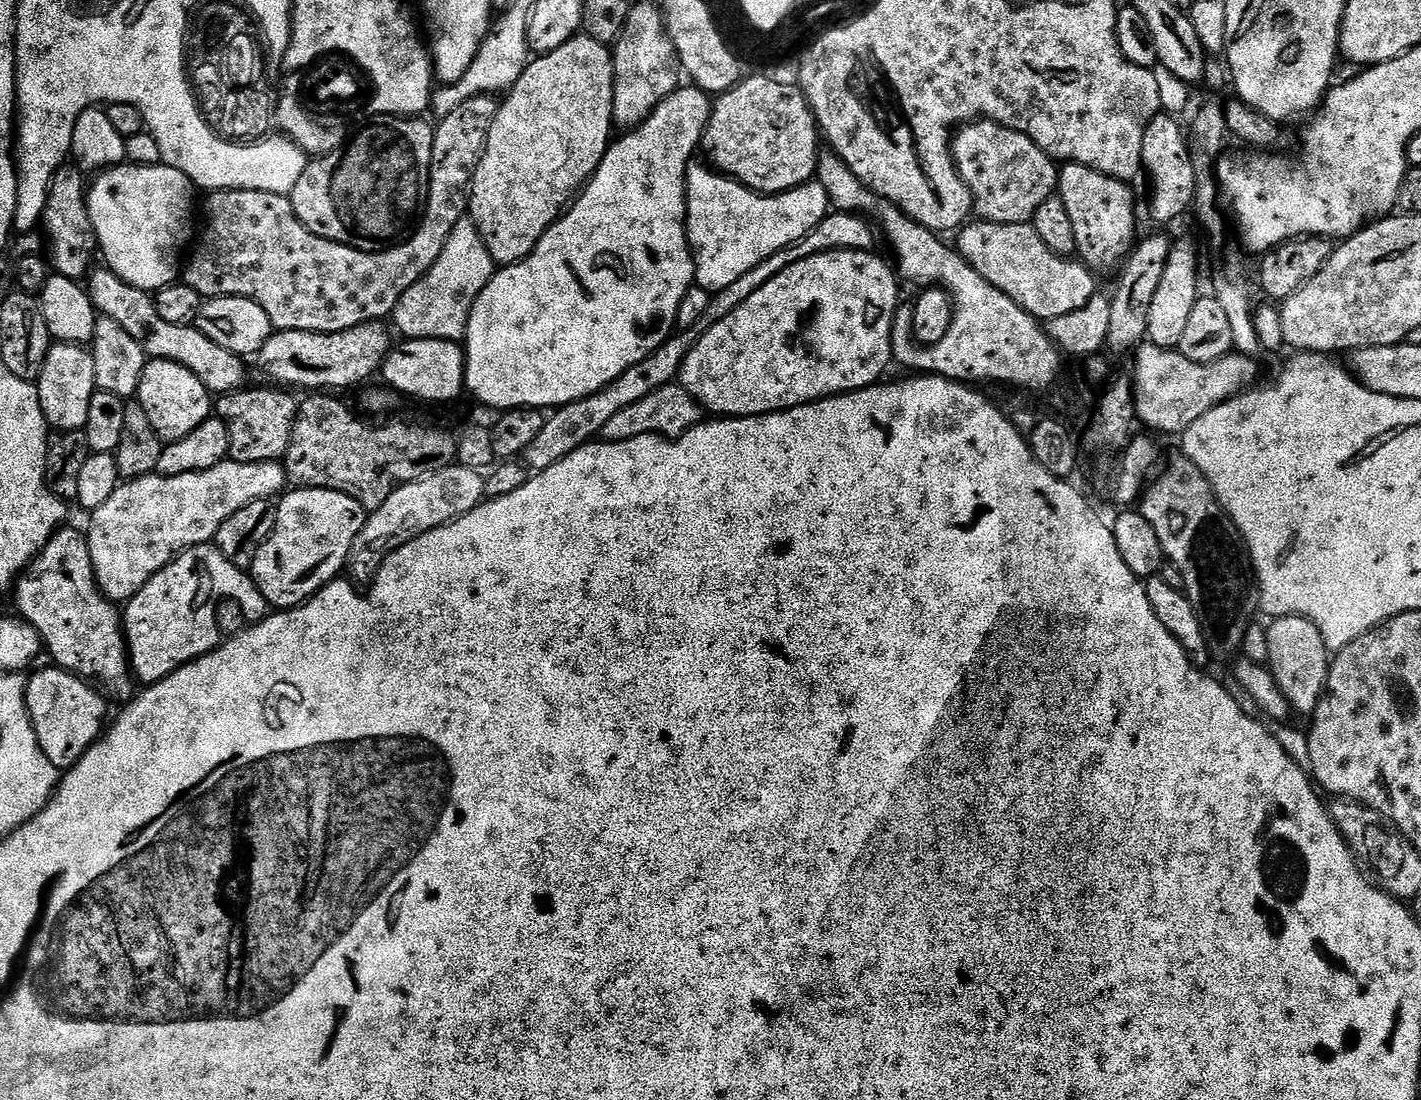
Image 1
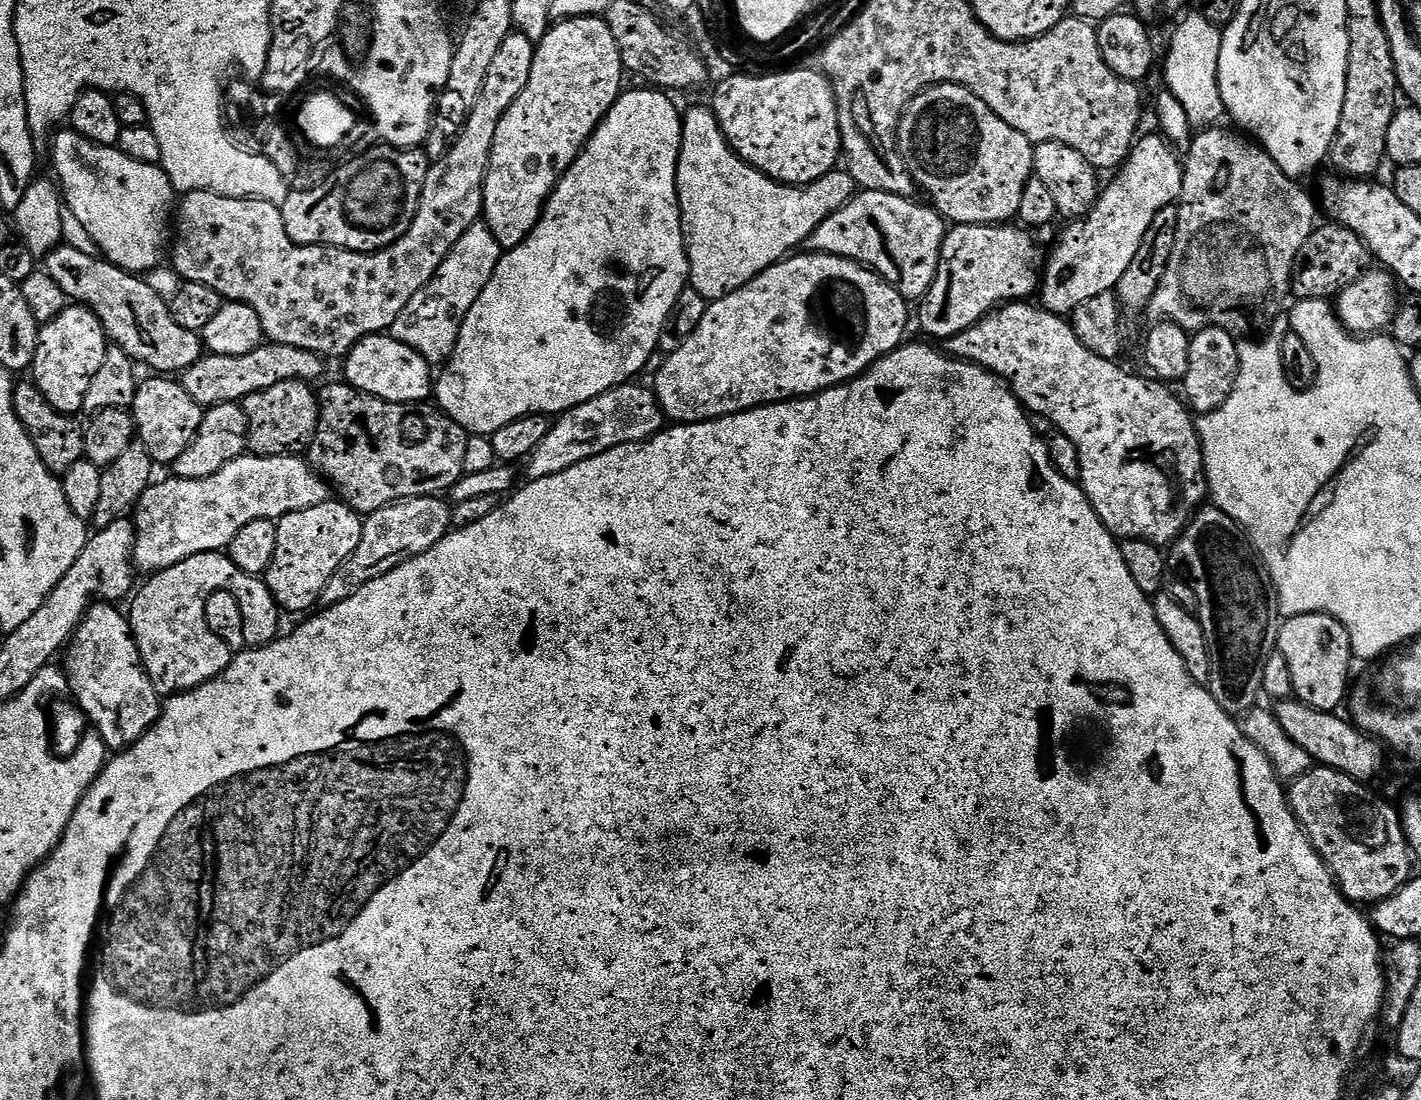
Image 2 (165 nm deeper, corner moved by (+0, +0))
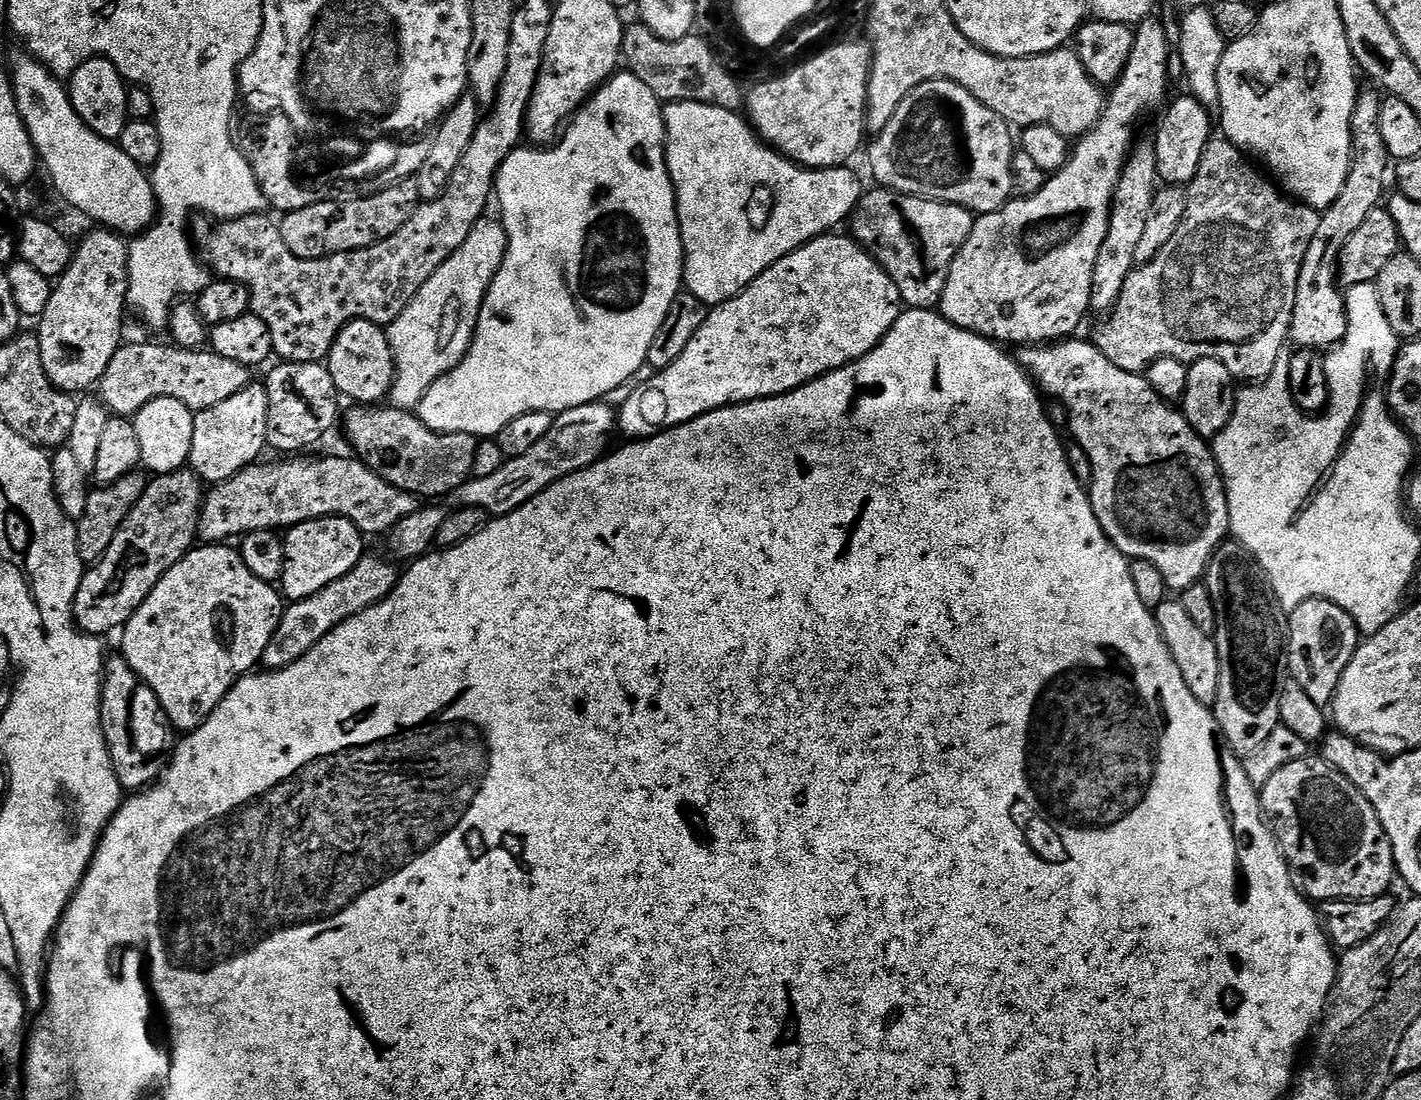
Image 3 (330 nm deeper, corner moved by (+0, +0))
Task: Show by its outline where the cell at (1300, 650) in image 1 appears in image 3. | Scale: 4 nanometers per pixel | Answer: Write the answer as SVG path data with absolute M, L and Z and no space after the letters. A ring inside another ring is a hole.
M1307 600L1293 610L1286 620L1288 639L1286 641L1286 668L1291 679L1306 690L1306 695L1322 709L1331 705L1338 690L1338 682L1350 666L1357 648L1362 643L1362 633L1356 628L1354 618L1346 614L1329 600Z

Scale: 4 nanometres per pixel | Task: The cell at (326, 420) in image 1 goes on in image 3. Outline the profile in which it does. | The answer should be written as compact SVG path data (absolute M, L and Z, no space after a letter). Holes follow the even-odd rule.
M391 406L349 408L352 409L343 413L342 428L344 424L351 451L367 468L390 482L390 486L417 498L444 496L447 492L448 495L455 493L472 476L477 437L430 430L412 410Z

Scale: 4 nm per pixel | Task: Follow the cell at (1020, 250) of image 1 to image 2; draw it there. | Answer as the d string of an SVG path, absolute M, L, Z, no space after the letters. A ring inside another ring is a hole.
M1141 135L1132 145L1132 152L1113 176L1116 177L1109 184L1107 181L1103 185L1100 199L1088 211L1087 216L1071 221L1067 225L1068 229L1061 234L1060 241L1053 246L1052 253L1049 256L1047 253L1042 264L1042 279L1038 289L1038 300L1045 312L1067 317L1075 308L1082 306L1082 302L1087 302L1089 298L1098 298L1098 294L1106 294L1115 289L1122 274L1126 274L1130 262L1134 262L1134 254L1138 254L1138 246L1142 246L1142 238L1146 238L1146 232L1158 212L1179 201L1184 181L1182 156L1165 136Z

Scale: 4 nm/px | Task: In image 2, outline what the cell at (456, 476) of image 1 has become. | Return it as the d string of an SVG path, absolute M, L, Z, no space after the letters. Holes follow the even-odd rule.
M439 495L415 496L367 513L363 521L362 538L354 554L350 554L350 558L346 558L346 562L342 562L338 570L334 570L334 578L330 578L330 582L326 582L326 590L322 590L320 604L324 608L346 602L346 598L366 586L366 582L430 550L430 546L437 544L452 528L452 510L449 501Z

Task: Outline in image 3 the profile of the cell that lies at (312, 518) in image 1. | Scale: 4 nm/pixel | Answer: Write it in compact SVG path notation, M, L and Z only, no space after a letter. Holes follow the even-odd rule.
M323 516L295 524L283 533L282 539L284 572L278 584L283 599L288 602L305 600L310 598L310 594L318 594L318 590L330 586L330 582L338 582L338 578L342 578L342 574L350 574L366 554L364 533L354 526L354 522L341 516Z

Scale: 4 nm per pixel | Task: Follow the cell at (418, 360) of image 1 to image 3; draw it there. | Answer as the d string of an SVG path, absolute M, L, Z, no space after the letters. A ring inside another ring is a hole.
M355 320L346 325L338 334L334 346L330 350L327 361L330 370L330 378L334 378L334 386L345 401L355 402L360 406L376 406L380 400L389 395L392 391L392 384L396 381L396 363L392 357L392 347L388 341L388 333L381 325L365 320Z

